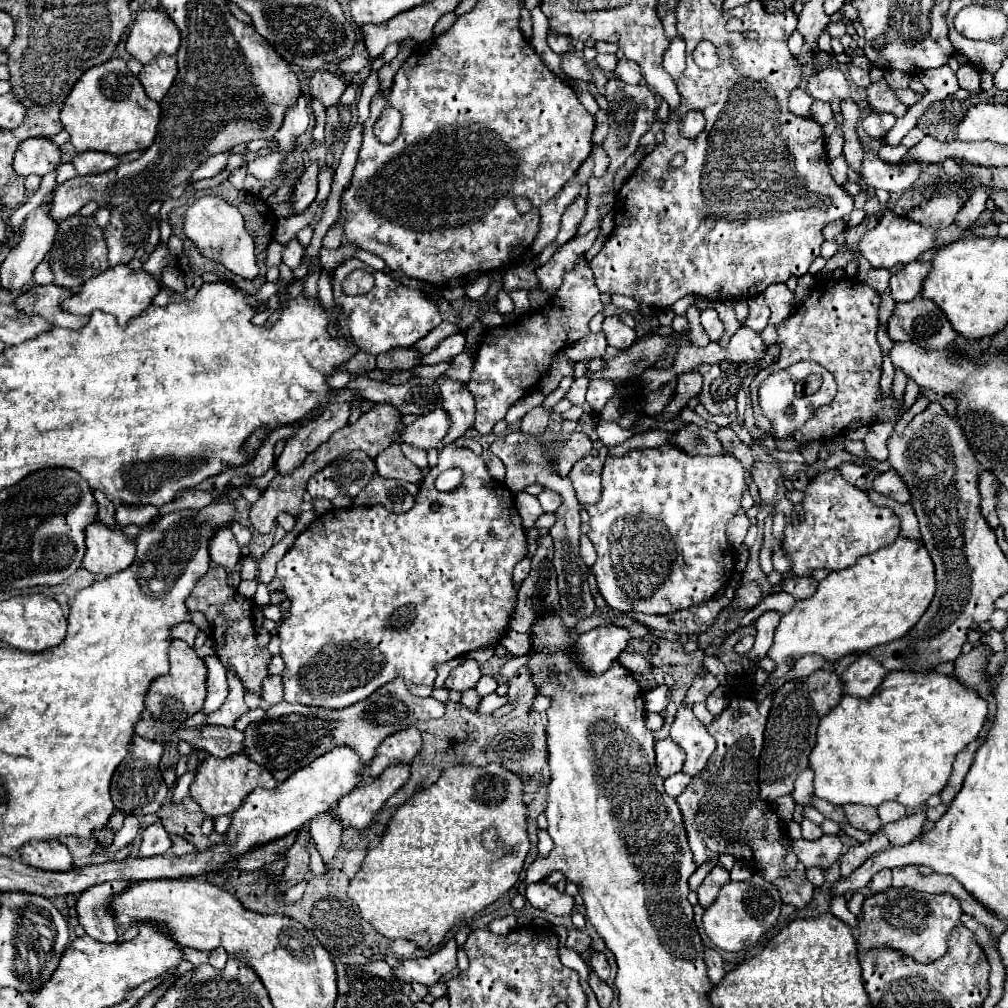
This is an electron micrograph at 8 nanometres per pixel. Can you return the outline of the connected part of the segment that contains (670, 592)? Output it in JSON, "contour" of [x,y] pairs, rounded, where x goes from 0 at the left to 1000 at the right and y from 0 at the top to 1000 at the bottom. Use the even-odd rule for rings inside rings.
{"contour":[[[657,440],[653,444],[627,444],[621,446],[617,452],[607,452],[603,450],[597,466],[597,492],[591,500],[583,500],[581,508],[585,510],[585,528],[583,534],[587,536],[591,544],[591,558],[587,562],[587,567],[591,571],[595,589],[603,597],[607,605],[613,607],[639,607],[639,609],[665,609],[677,603],[687,603],[692,599],[698,599],[704,595],[718,579],[724,577],[728,569],[728,550],[726,544],[720,536],[720,520],[722,516],[730,510],[734,504],[734,496],[740,486],[740,476],[738,476],[738,466],[736,460],[728,452],[683,452],[677,444],[667,442],[667,440]]]}

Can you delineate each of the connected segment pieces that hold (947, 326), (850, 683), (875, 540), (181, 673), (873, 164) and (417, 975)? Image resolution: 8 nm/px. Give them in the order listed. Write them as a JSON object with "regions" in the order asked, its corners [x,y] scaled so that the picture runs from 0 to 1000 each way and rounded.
{"regions":[[[[911,292],[903,300],[889,302],[887,313],[881,319],[881,333],[885,339],[911,339],[911,343],[919,347],[931,347],[931,345],[938,345],[940,341],[946,341],[950,329],[944,325],[944,321],[940,319],[938,312],[933,308],[931,302]]],[[[853,651],[835,667],[833,673],[837,677],[837,688],[849,692],[863,692],[877,675],[877,671],[879,665],[873,657],[863,651]]],[[[819,466],[802,478],[796,504],[798,516],[790,522],[780,520],[776,536],[790,571],[812,563],[821,567],[843,563],[853,552],[885,540],[893,528],[893,514],[883,504],[863,498],[861,490],[839,478],[831,466]]],[[[171,635],[167,645],[169,655],[169,669],[157,673],[151,677],[147,690],[145,690],[145,702],[153,708],[153,714],[167,716],[167,718],[181,718],[188,710],[200,704],[204,694],[204,659],[202,655],[183,637],[183,635]]],[[[867,151],[857,153],[855,175],[861,185],[877,187],[881,190],[897,190],[903,187],[915,173],[915,161],[895,159],[895,161],[877,161]]],[[[448,931],[435,944],[431,944],[425,950],[399,952],[399,958],[391,960],[391,968],[395,970],[397,976],[399,974],[401,976],[409,976],[413,972],[413,974],[417,974],[421,978],[429,978],[440,966],[444,966],[446,962],[450,962],[454,958],[454,954],[452,954],[452,942],[454,942],[454,937]]]]}

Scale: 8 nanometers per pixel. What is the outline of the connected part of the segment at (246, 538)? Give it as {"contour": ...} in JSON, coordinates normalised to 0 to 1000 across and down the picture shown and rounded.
{"contour":[[[232,518],[232,520],[228,522],[228,526],[232,528],[232,534],[236,536],[238,542],[246,542],[246,540],[248,540],[248,536],[250,536],[250,526],[248,526],[246,522],[240,522],[238,518]]]}

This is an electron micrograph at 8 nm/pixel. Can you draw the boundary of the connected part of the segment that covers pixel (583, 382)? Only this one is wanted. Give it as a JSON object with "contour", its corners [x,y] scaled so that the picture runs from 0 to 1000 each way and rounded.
{"contour":[[[575,373],[569,377],[569,381],[565,383],[565,387],[562,389],[562,395],[567,399],[567,401],[573,401],[577,403],[579,401],[579,391],[581,391],[581,385],[583,385],[583,375],[581,373]]]}

